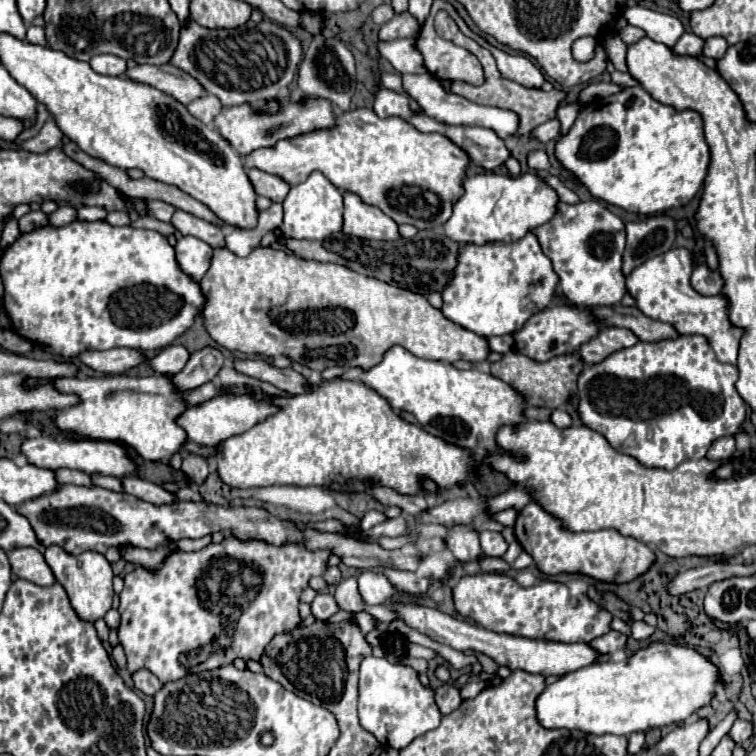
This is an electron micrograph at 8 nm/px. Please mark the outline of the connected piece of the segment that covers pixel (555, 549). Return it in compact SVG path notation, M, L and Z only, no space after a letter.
M528 504L520 510L516 526L516 538L522 548L534 558L536 566L544 574L560 572L582 572L602 582L630 582L654 562L654 554L644 546L638 550L638 568L636 568L636 540L622 536L618 530L598 530L598 532L568 532L546 514L538 504Z

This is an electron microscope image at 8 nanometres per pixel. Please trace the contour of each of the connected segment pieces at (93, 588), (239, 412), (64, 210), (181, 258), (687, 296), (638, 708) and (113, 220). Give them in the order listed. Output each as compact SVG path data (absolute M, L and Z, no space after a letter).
M50 546L44 552L44 560L50 566L50 570L54 572L56 582L64 586L78 618L82 618L86 622L96 622L98 618L104 618L104 614L112 608L112 598L114 598L112 576L114 574L112 574L110 562L102 554L84 552L80 556L72 556L72 554L64 552L60 546Z
M222 394L218 398L212 398L212 400L204 402L204 404L200 404L200 406L188 408L180 416L178 422L188 432L188 438L192 442L198 442L202 446L216 446L222 440L230 438L232 434L242 434L242 432L250 430L254 424L262 422L266 416L270 416L274 412L276 412L276 408L266 400L256 402L252 396L228 396L228 394Z
M60 205L60 208L50 214L50 224L54 226L62 226L62 224L70 224L77 219L77 210L74 210L70 205Z
M184 236L176 242L174 252L176 252L176 262L178 262L180 270L184 274L190 274L190 278L194 278L194 282L200 282L210 266L212 246L208 246L206 242L198 240L198 238Z
M674 248L660 256L646 260L626 278L626 290L636 300L636 308L642 310L648 318L666 322L674 326L678 334L702 334L710 340L710 346L718 358L718 362L734 364L738 356L740 328L734 328L728 320L726 308L728 300L724 296L700 296L690 286L692 274L692 252L686 248Z
M656 642L624 662L600 662L558 678L542 690L534 706L538 722L548 730L568 728L598 736L628 736L686 720L710 702L716 686L716 668L694 648Z
M126 211L109 212L105 220L113 226L126 226L131 224L129 214Z

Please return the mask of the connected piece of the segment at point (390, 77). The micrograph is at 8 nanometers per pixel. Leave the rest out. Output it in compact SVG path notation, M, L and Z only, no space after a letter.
M382 74L382 84L384 84L388 90L394 90L394 92L404 94L402 82L400 82L400 74Z

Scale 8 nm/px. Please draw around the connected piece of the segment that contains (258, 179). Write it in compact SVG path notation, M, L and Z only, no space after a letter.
M256 168L248 170L248 178L250 178L252 186L254 186L254 192L260 194L260 196L270 198L272 202L284 202L286 194L290 190L290 186L284 180L280 180L278 176L266 174L266 172L256 170Z

